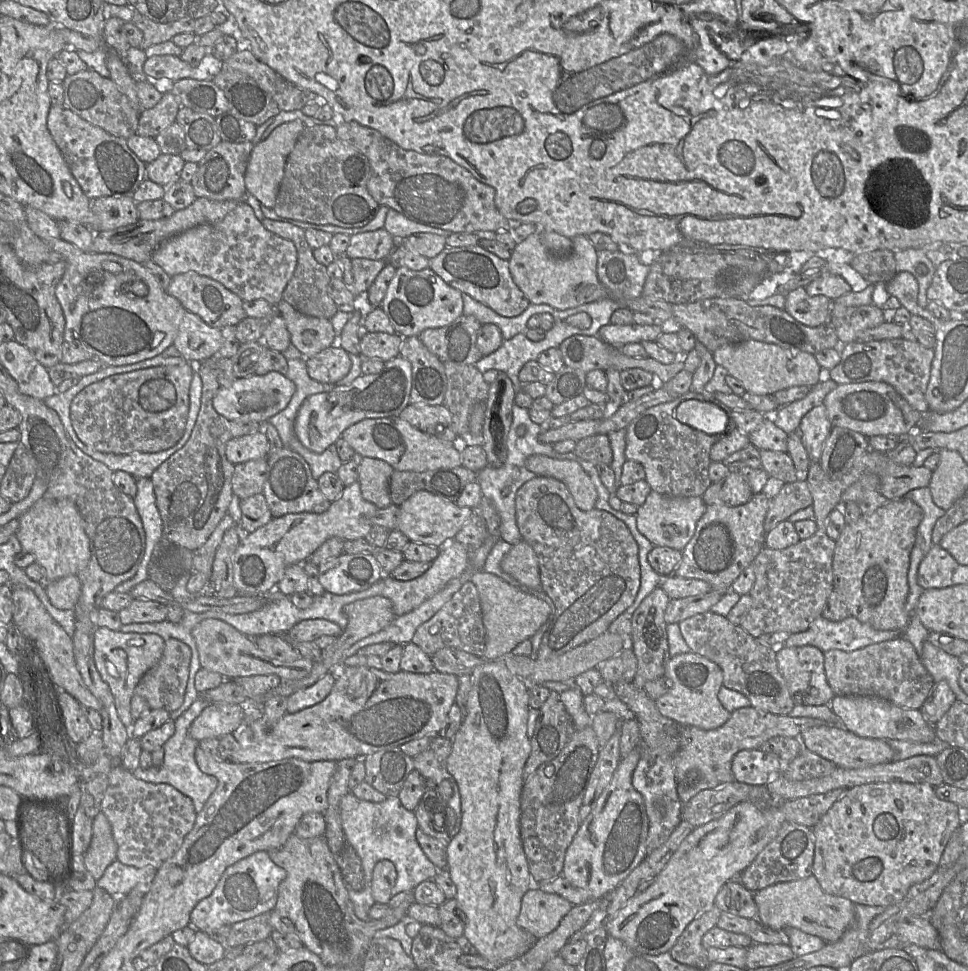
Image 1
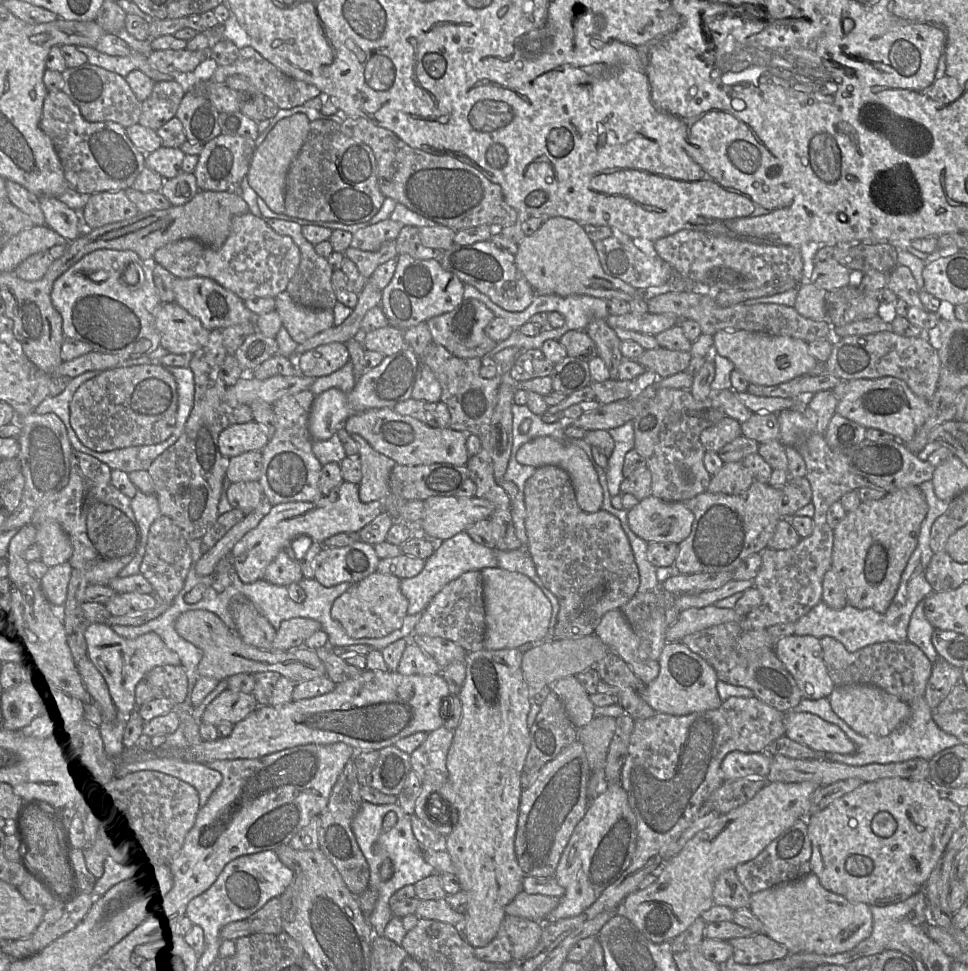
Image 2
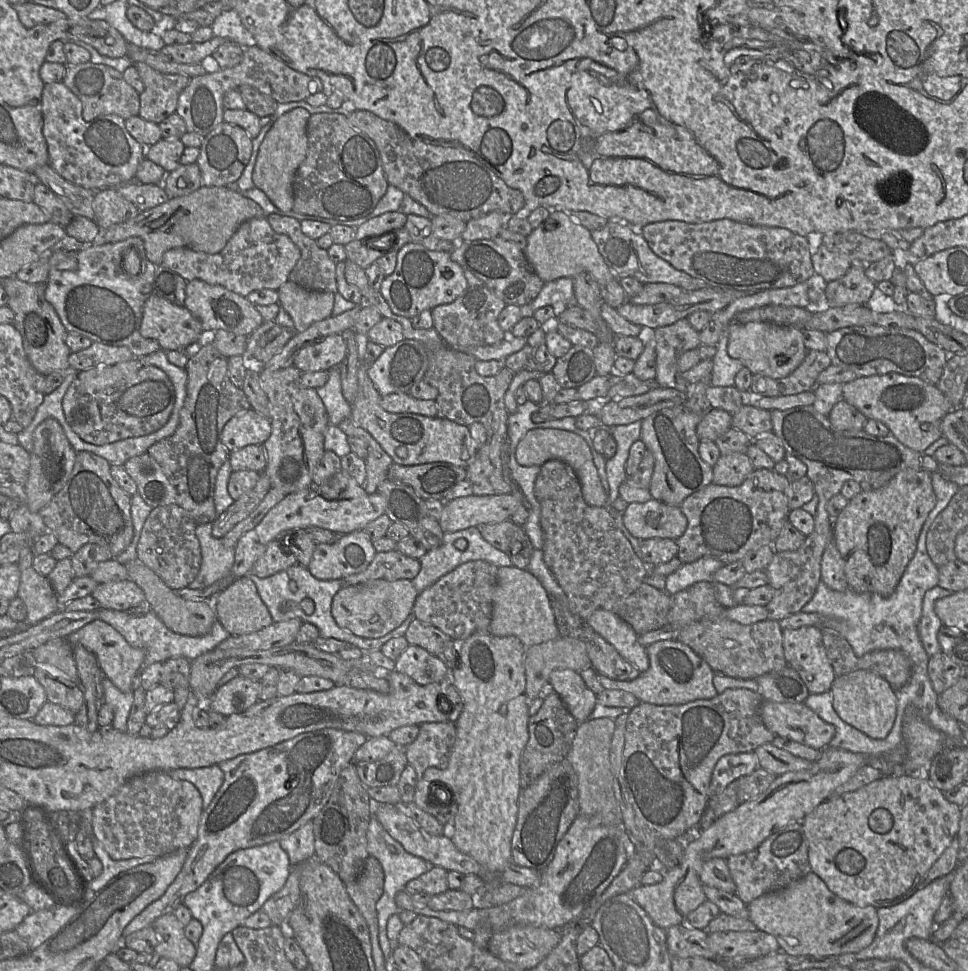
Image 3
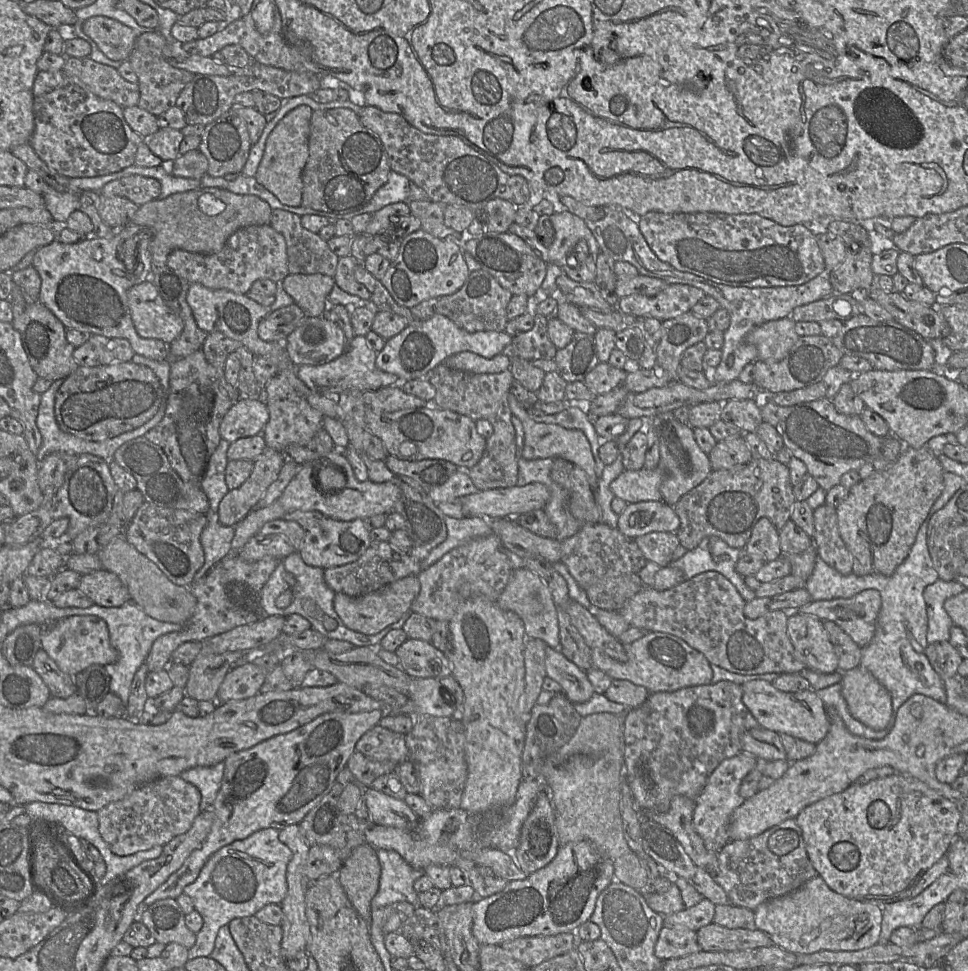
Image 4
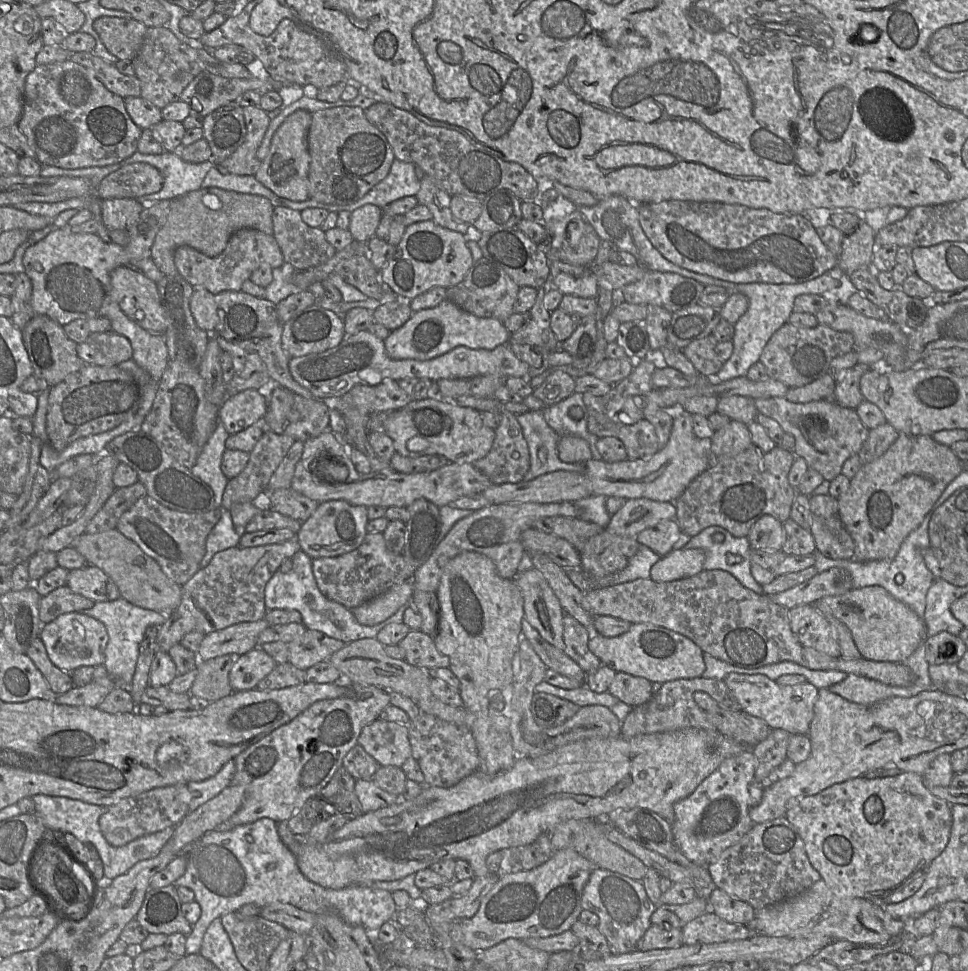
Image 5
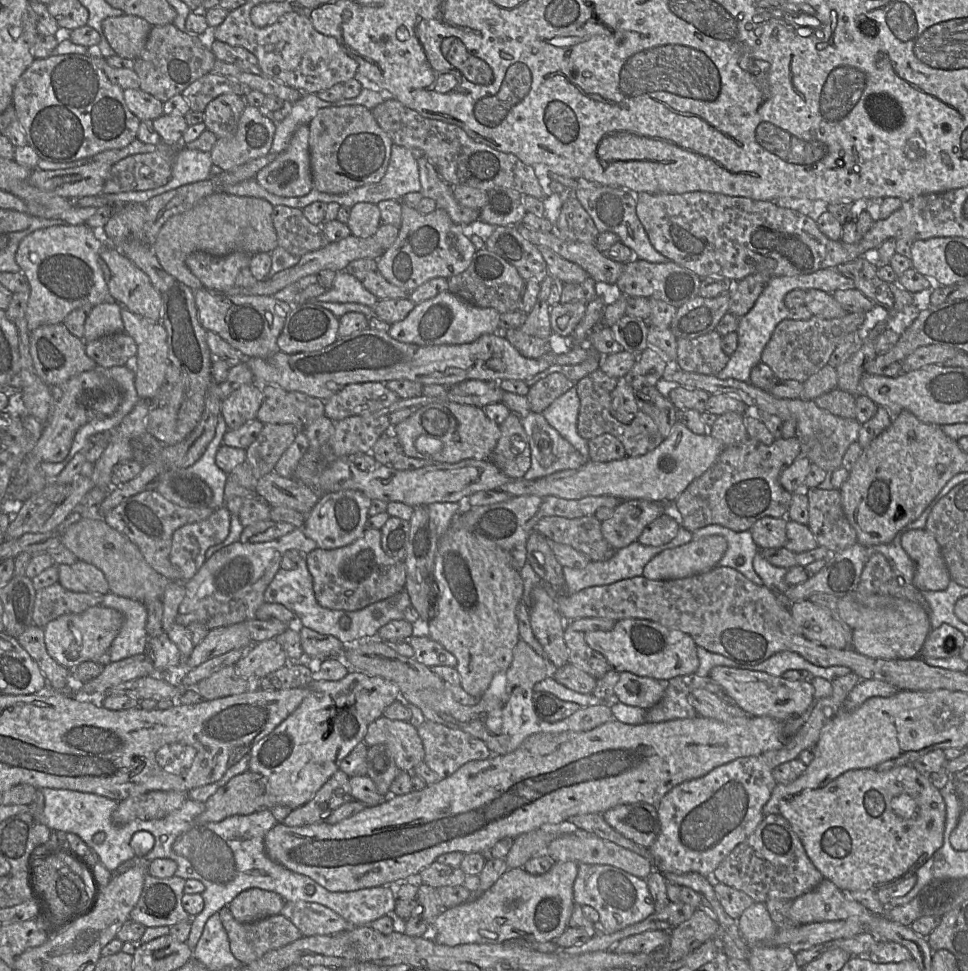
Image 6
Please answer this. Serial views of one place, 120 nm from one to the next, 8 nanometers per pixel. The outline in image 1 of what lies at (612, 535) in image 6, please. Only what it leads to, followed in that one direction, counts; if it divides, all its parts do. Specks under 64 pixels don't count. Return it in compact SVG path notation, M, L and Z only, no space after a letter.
M652 490L637 510L637 528L654 546L666 546L682 552L693 537L706 506L702 496L672 497Z

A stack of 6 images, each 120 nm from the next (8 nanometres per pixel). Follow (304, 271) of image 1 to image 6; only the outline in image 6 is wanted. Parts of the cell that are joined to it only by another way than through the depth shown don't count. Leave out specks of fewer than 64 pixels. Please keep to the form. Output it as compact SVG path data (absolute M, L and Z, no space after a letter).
M275 206L272 221L278 246L291 255L302 257L330 243L324 234L322 225L312 224L300 208Z

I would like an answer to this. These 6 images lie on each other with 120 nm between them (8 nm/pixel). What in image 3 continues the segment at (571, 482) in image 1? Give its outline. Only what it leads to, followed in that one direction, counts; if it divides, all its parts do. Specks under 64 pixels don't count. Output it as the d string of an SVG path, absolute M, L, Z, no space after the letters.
M534 428L520 440L516 449L516 460L521 466L542 466L549 460L561 460L576 473L584 501L595 507L604 507L606 494L602 487L591 450L586 441L576 433L555 428Z

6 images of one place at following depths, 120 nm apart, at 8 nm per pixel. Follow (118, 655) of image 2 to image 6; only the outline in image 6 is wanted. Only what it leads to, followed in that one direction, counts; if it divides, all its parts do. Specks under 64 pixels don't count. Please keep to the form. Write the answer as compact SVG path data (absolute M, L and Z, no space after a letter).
M102 605L90 607L79 614L62 615L42 628L46 650L57 663L69 670L85 661L97 663L97 659L101 655L109 652L122 624L123 616L121 613Z

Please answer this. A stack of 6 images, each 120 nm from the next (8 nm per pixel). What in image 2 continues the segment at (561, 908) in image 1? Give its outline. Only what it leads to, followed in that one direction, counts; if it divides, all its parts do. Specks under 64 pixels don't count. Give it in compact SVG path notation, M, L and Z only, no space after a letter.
M521 891L505 907L505 913L543 923L551 911L557 907L559 899L558 897L528 894Z

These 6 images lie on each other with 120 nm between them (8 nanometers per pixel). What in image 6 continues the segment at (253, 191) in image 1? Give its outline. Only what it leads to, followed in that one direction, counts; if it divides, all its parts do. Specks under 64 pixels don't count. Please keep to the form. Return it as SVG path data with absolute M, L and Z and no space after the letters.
M309 125L296 129L287 148L263 167L255 180L269 193L281 197L301 197L313 189Z

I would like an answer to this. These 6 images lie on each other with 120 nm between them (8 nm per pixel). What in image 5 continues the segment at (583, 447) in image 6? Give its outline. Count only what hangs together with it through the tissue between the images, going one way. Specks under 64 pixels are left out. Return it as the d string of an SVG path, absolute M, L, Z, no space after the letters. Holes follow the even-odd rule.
M574 392L569 397L543 409L546 423L561 435L576 435L583 438L589 444L592 459L601 460L601 456L596 448L598 437L587 428L587 414L581 393ZM578 406L584 411L584 417L574 420L569 415L571 407Z

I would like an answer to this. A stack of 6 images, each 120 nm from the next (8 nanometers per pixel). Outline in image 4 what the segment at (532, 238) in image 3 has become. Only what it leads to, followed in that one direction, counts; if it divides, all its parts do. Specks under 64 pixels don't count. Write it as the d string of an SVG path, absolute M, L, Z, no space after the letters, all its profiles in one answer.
M569 211L539 216L534 231L545 246L547 264L564 266L580 240L587 242L590 255L597 257L600 252L598 242L584 220Z

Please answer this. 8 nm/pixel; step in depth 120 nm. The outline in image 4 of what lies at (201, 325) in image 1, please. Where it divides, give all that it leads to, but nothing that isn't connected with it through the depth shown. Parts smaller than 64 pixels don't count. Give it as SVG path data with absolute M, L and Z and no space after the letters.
M150 280L131 287L127 293L131 318L143 338L171 344L183 330L181 318L163 302Z

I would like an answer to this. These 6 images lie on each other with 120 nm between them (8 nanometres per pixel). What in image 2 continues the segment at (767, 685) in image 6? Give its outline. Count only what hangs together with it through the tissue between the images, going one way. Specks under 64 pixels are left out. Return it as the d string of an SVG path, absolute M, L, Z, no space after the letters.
M785 712L785 736L827 753L853 754L856 746L836 724L809 712Z

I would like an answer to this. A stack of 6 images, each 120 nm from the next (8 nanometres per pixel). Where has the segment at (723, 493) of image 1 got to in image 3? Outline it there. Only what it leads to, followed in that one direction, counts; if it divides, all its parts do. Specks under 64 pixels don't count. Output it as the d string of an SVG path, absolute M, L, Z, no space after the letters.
M746 453L721 455L713 466L712 483L723 486L739 486L754 470Z

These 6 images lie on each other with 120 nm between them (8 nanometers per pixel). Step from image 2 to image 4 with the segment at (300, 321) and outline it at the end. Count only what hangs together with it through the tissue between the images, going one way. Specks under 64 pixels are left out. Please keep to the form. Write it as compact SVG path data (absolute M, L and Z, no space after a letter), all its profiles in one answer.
M288 274L282 285L306 317L319 317L327 309L328 296L335 282L323 274Z

